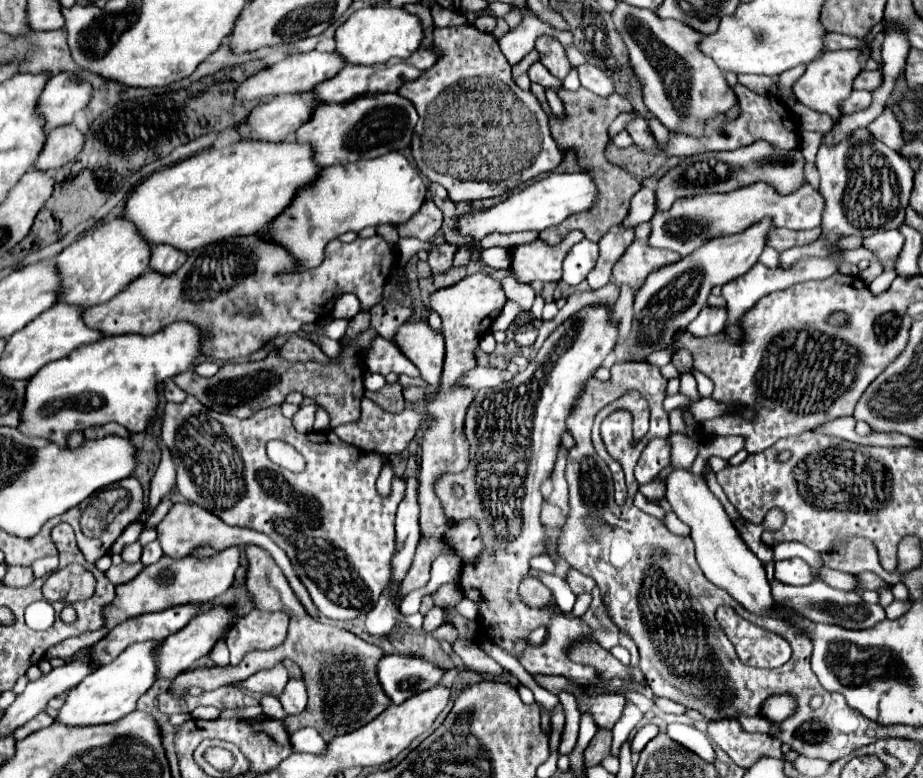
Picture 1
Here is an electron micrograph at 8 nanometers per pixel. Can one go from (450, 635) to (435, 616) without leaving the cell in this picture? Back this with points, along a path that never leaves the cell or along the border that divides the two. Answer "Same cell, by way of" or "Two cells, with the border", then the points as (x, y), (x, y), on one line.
Two cells, with the border (429, 635), (446, 622)

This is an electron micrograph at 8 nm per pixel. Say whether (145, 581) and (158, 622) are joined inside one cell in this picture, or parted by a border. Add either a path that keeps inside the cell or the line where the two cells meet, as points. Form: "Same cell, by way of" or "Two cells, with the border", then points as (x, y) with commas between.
Two cells, with the border (106, 637), (118, 624), (130, 618), (135, 618), (142, 614), (161, 612), (180, 604), (196, 603), (201, 605)

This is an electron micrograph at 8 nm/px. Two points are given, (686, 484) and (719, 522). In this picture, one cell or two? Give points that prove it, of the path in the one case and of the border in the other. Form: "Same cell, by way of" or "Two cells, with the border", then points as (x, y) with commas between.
Same cell, by way of (704, 503)

